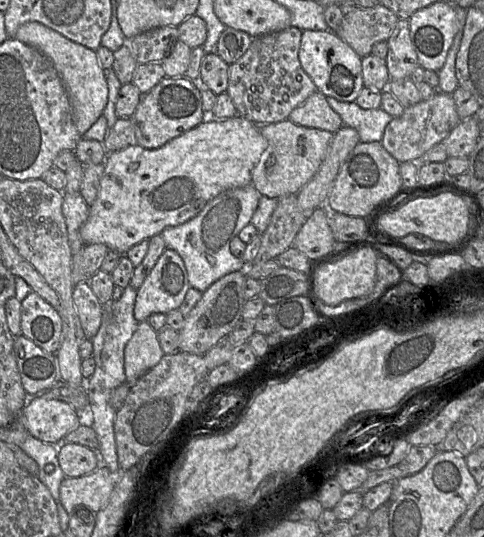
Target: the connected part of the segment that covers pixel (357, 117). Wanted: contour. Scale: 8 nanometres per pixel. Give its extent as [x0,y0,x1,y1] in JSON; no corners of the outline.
[326,96,393,142]

